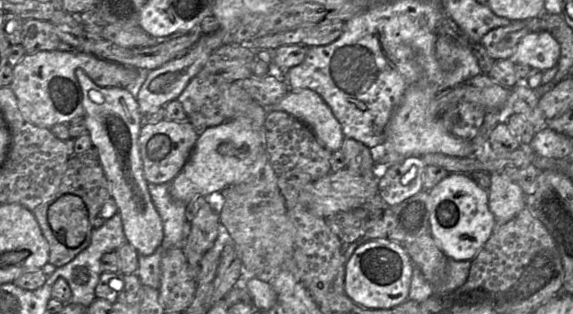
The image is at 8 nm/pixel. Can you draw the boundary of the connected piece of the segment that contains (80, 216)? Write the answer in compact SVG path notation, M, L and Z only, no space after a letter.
M64 194L48 210L48 221L57 239L70 248L79 246L88 228L88 211L77 195Z

